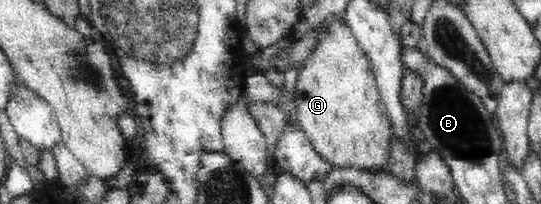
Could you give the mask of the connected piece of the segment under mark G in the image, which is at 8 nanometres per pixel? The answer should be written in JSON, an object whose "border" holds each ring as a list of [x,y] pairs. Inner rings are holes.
{"border":[[[329,16],[328,21],[329,33],[301,62],[295,84],[299,125],[328,170],[352,167],[370,173],[386,171],[393,130],[371,69],[371,60],[348,24],[334,16]]]}

